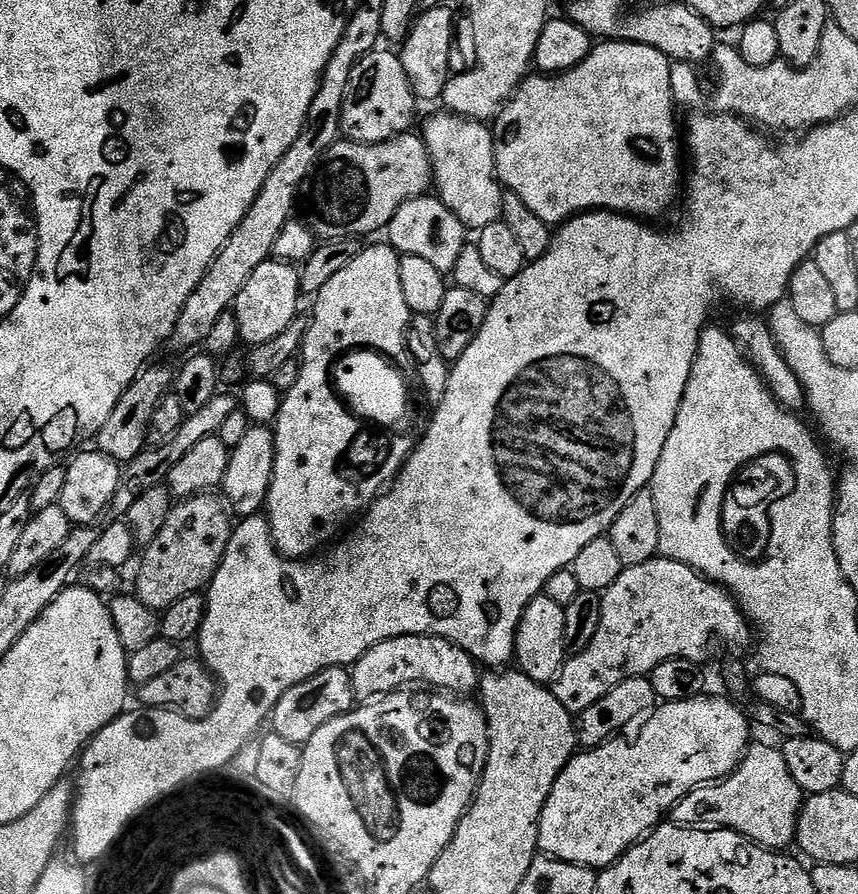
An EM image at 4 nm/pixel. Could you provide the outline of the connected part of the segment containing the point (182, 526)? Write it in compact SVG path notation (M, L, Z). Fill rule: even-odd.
M193 494L181 499L170 510L158 538L143 549L134 594L146 606L165 610L179 599L207 589L222 562L233 527L233 517L219 495Z

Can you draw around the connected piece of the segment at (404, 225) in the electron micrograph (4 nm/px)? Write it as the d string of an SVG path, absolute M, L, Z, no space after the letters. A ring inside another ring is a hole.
M432 194L419 196L398 206L398 214L394 214L386 229L387 243L401 256L426 258L426 262L434 262L435 268L445 274L450 274L454 270L454 264L462 254L466 243L464 235L464 223Z

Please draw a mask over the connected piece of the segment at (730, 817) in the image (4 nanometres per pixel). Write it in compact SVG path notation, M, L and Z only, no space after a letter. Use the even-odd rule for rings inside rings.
M753 743L749 747L744 761L736 767L736 771L719 782L696 788L686 798L677 802L674 809L674 820L685 826L708 825L718 828L731 828L746 839L753 840L764 848L788 850L793 847L796 838L796 827L800 821L800 810L804 807L806 796L801 792L798 782L790 774L790 766L786 766L786 758L779 747L771 748L768 744Z

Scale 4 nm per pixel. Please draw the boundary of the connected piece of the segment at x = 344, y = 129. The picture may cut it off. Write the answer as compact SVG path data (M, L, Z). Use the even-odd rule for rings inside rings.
M377 50L363 56L350 74L350 86L346 86L346 98L342 106L341 133L359 144L386 142L395 136L413 131L418 101L410 86L410 78L395 51Z

